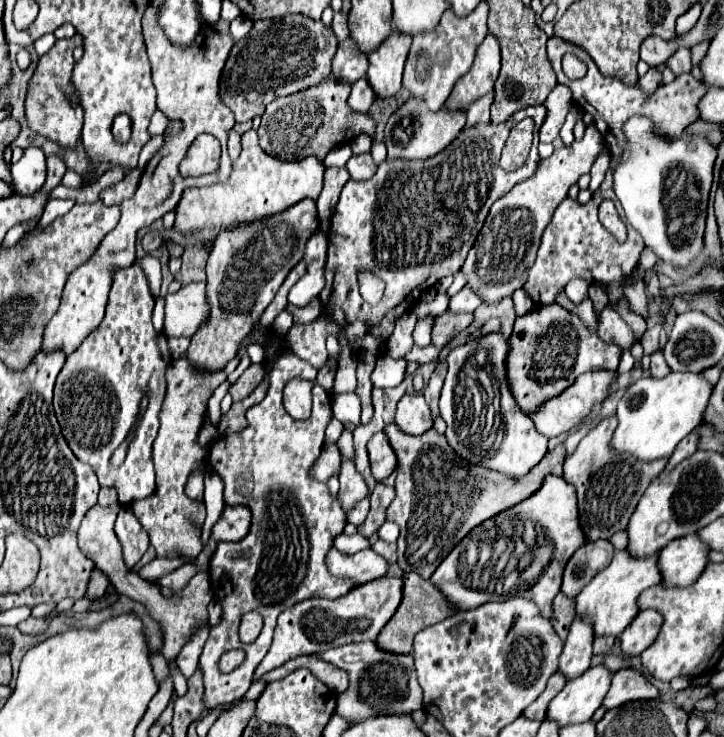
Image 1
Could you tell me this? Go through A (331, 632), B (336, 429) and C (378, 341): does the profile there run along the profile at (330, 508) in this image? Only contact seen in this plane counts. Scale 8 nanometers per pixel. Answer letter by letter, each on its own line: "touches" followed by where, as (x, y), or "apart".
A: touches (288, 608)
B: touches (325, 429)
C: touches (301, 358)

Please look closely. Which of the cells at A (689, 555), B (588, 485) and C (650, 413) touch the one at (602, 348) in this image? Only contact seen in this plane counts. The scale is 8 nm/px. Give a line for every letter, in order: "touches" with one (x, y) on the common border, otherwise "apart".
A: apart
B: apart
C: apart

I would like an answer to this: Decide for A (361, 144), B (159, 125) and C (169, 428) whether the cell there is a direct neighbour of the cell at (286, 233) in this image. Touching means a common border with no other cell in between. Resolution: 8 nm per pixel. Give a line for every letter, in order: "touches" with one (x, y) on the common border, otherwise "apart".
A: apart
B: apart
C: touches (198, 370)

